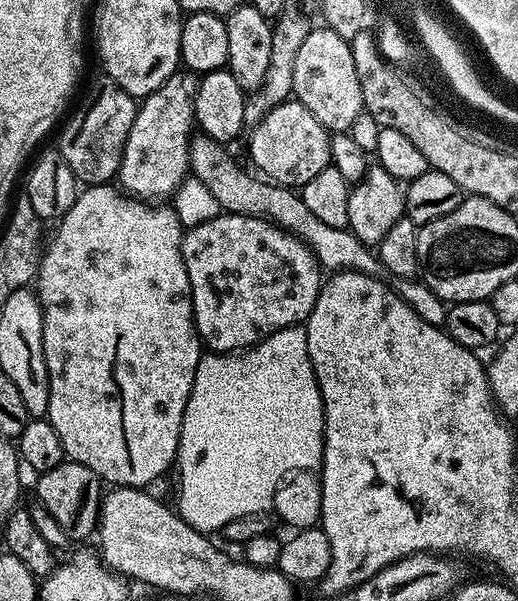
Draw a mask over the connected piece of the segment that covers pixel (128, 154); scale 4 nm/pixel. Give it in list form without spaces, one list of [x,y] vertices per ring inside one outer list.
[[[176,71],[136,109],[117,173],[120,185],[128,193],[147,200],[163,198],[183,182],[189,168],[187,146],[193,128],[196,84],[196,73]]]

